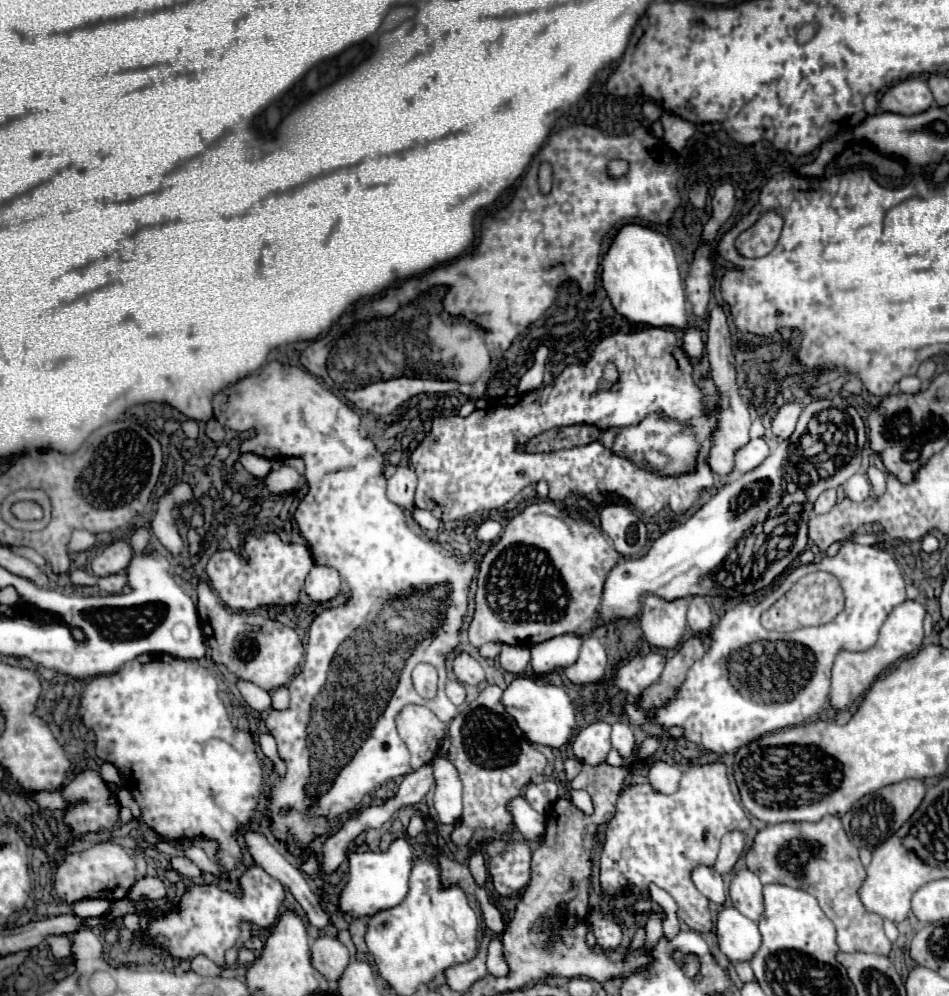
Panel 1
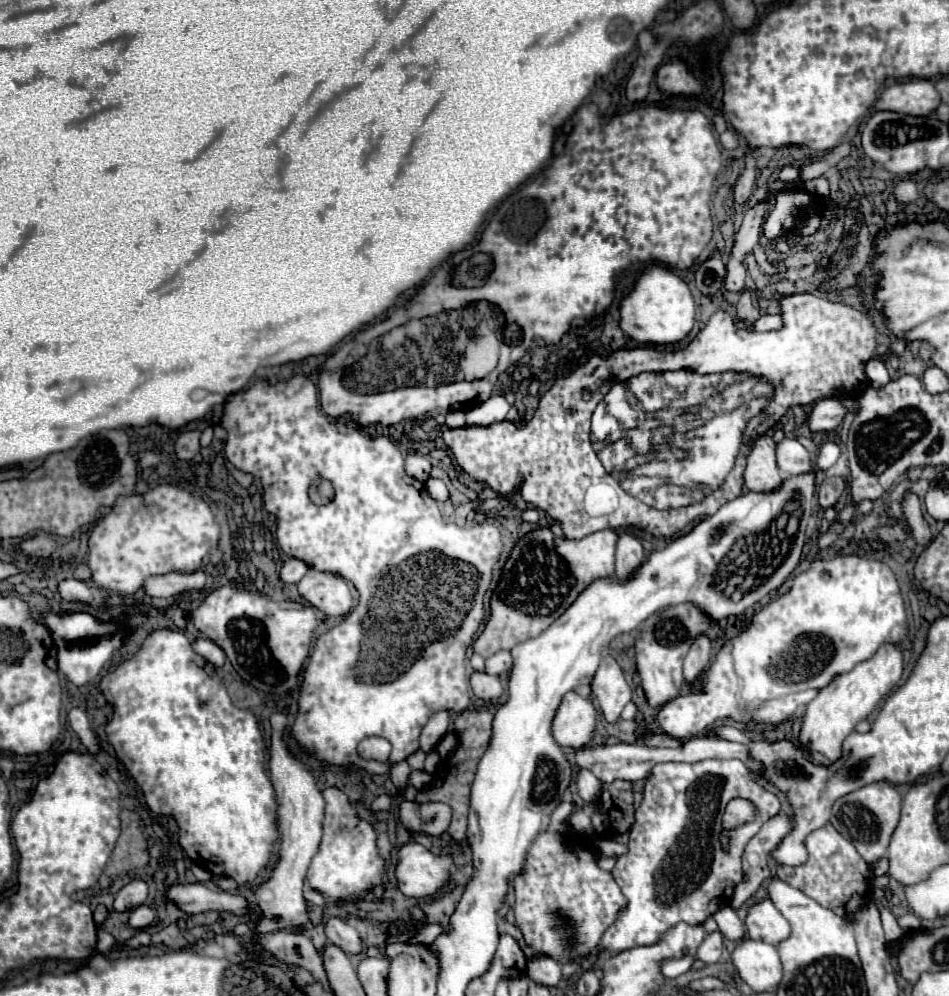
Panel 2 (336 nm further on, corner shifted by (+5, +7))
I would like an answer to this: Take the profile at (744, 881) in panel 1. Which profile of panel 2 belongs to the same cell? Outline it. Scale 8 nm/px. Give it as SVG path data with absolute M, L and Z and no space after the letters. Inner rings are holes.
M769 899L749 909L745 925L751 939L767 941L769 945L775 945L775 947L791 935L791 927L787 919L777 911L777 907Z

